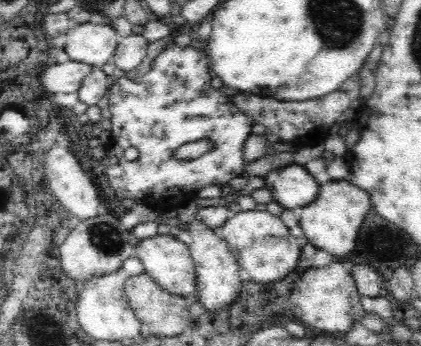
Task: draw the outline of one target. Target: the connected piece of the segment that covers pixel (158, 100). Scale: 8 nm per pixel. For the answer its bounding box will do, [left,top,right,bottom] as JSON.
[105,43,255,213]

